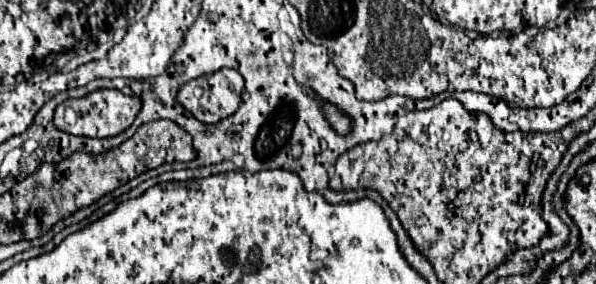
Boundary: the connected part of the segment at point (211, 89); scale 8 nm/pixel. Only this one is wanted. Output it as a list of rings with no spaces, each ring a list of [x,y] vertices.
[[[230,68],[184,84],[176,100],[200,122],[216,124],[232,116],[242,102],[244,78]]]

